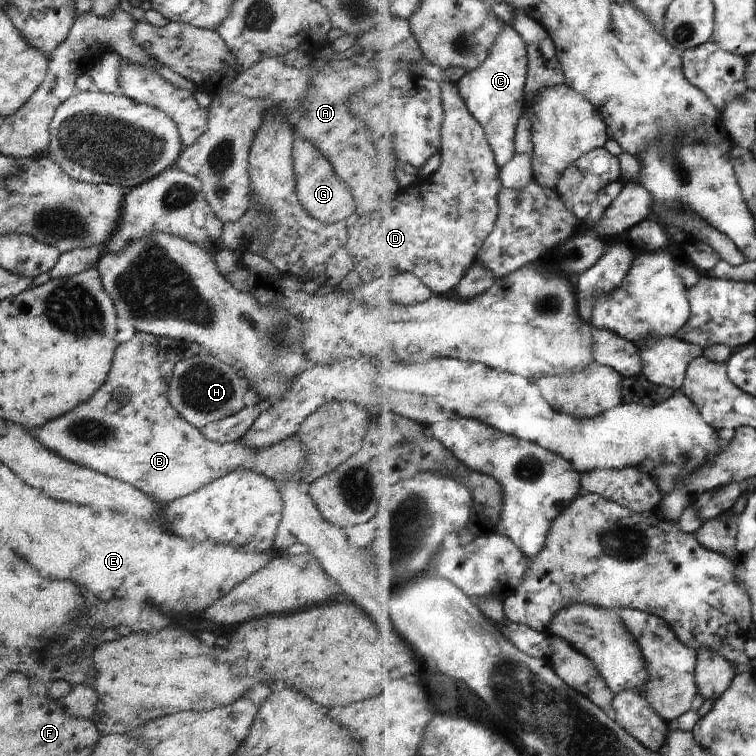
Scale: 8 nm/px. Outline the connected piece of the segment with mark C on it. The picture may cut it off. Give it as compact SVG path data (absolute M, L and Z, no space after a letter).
M506 25L494 46L494 54L458 83L470 112L485 126L490 146L493 146L498 166L502 169L514 160L517 153L518 126L528 105L526 85L529 72L529 46L516 27Z

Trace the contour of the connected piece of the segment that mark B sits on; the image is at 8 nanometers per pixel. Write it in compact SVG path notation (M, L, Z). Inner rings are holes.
M136 331L131 340L118 345L106 382L96 390L96 394L90 400L76 406L68 414L46 422L42 428L31 430L30 434L46 448L60 454L62 458L131 484L161 505L167 505L180 497L198 492L211 482L228 476L234 470L252 470L256 474L266 476L268 480L273 480L280 488L288 482L298 482L298 486L304 488L306 485L302 483L302 478L304 478L306 454L297 435L284 438L262 450L248 448L238 440L220 444L202 436L199 429L174 410L168 400L168 390L174 366L186 358L180 344L182 341Z

